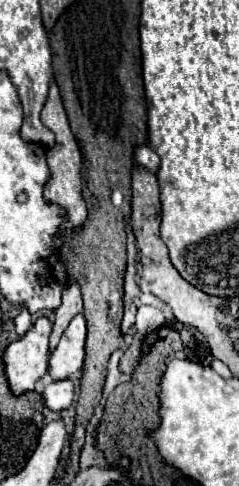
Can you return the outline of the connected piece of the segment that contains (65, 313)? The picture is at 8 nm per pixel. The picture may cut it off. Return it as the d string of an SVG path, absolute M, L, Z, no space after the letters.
M69 282L65 286L63 292L63 302L61 306L55 310L55 322L53 322L53 330L51 330L51 338L49 338L49 352L55 350L61 334L65 332L67 324L71 322L71 318L75 314L83 312L83 300L81 300L81 290L77 282Z

